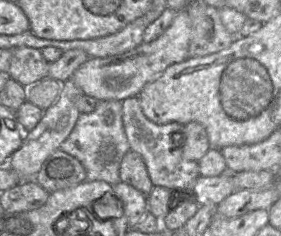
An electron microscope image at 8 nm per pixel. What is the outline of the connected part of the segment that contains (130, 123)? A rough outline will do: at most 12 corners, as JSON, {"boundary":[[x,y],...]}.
{"boundary":[[137,97],[122,101],[130,150],[153,186],[188,199],[200,177],[177,122],[159,125]]}

